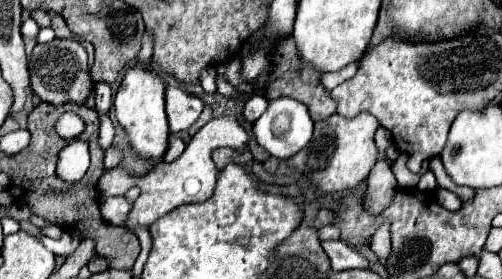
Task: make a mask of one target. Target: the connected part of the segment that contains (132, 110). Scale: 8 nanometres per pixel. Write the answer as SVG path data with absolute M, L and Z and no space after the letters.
M136 64L130 70L126 70L124 80L114 98L114 110L118 122L128 132L128 140L132 148L146 158L162 158L166 152L168 122L164 112L164 90L166 84L154 70L146 70L140 64Z

